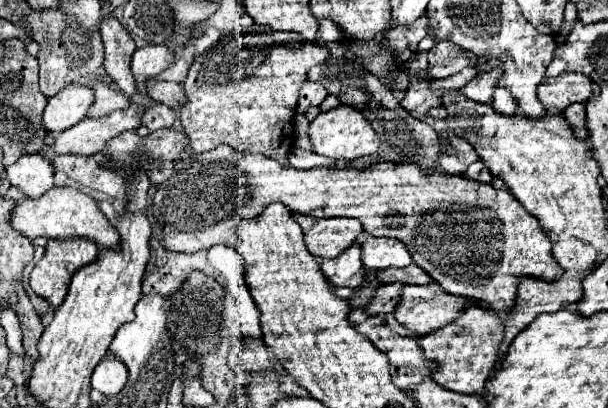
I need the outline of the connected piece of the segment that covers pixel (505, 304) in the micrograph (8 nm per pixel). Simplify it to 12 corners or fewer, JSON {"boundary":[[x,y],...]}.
{"boundary":[[226,145],[176,163],[168,251],[280,201],[400,239],[446,293],[508,311],[562,275],[512,193],[416,163],[294,169]]}

